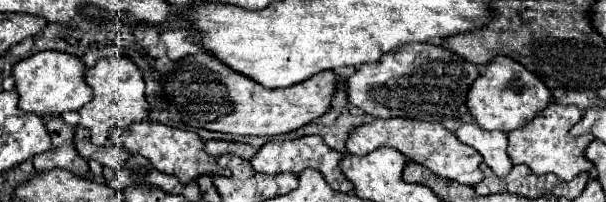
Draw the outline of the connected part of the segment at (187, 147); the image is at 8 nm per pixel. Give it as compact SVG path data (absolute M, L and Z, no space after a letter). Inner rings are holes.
M141 121L141 123L133 123L129 127L129 131L125 131L121 135L121 143L127 151L147 157L159 171L175 175L183 185L197 179L199 175L213 173L217 169L215 157L211 157L203 151L203 143L197 137L197 133L193 133L193 131L175 129L175 127L169 127L163 123L155 123L155 121Z

